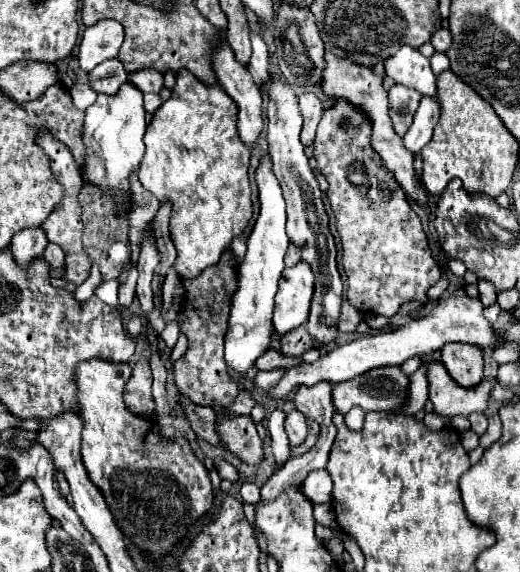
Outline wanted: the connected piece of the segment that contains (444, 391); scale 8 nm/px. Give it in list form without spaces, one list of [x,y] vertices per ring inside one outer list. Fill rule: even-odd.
[[[441,361],[427,363],[427,369],[429,399],[435,405],[435,413],[443,417],[469,417],[471,413],[485,413],[491,399],[491,389],[497,385],[497,379],[485,379],[475,387],[459,387]]]

